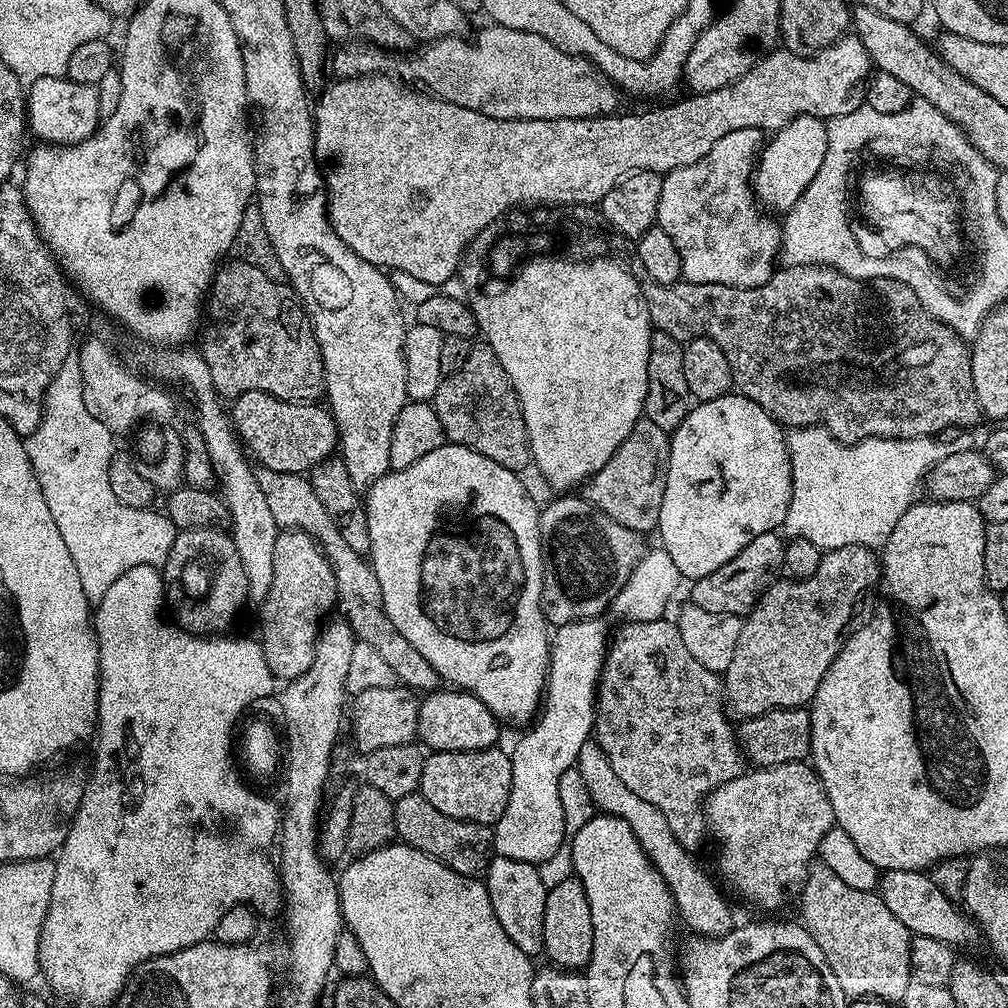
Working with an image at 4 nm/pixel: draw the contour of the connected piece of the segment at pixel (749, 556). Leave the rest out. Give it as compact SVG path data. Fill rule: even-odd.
M779 531L758 534L726 566L718 566L714 574L706 574L701 580L691 581L691 603L702 606L702 610L710 610L710 614L730 614L731 616L745 617L752 607L760 600L760 593L772 585L777 579L778 570L784 565L785 541L780 540Z

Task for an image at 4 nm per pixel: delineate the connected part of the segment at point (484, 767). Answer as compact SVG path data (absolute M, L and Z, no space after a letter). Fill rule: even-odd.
M500 746L477 752L429 751L424 757L418 791L434 810L442 810L442 814L450 814L450 818L492 826L502 818L510 798L511 758Z

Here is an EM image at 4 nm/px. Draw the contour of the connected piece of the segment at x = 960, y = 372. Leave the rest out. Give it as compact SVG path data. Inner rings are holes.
M803 264L802 266L781 267L773 272L770 279L762 282L762 286L731 288L721 284L690 284L687 282L654 284L648 282L643 285L643 289L644 301L648 304L648 316L652 319L655 331L670 334L670 338L681 342L703 336L710 338L710 342L718 342L722 354L726 354L726 362L730 362L735 391L741 396L758 402L758 406L765 408L785 429L823 426L838 442L857 444L875 436L887 440L915 440L917 436L932 438L940 434L943 428L964 428L967 424L976 424L982 420L978 398L974 394L974 378L970 374L972 353L965 337L959 336L953 328L943 324L941 320L933 318L918 302L918 294L914 294L914 290L910 290L910 286L897 280L887 280L881 276L877 280L856 280L854 277L840 272L837 268L829 268L826 264ZM844 363L853 364L856 368L865 368L868 372L884 372L888 381L884 385L860 384L857 388L852 384L804 384L801 388L795 388L794 385L784 381L787 376L792 376L795 372L804 372L807 368L820 368L823 364Z

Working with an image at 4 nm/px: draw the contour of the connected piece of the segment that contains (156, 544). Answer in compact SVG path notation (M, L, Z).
M70 354L46 390L44 413L36 429L24 440L24 448L28 451L32 469L38 478L38 486L42 486L42 498L46 498L46 506L50 506L58 534L62 534L62 542L66 542L70 558L74 558L78 578L82 578L82 590L92 606L106 598L106 590L110 590L110 586L114 586L114 582L118 582L126 570L134 566L163 569L177 533L167 515L160 513L159 516L156 510L127 508L118 502L118 498L114 498L114 490L110 490L110 462L114 455L112 440L114 433L102 426L102 422L98 422L90 410L86 410L86 401L82 399L82 366L79 359Z

